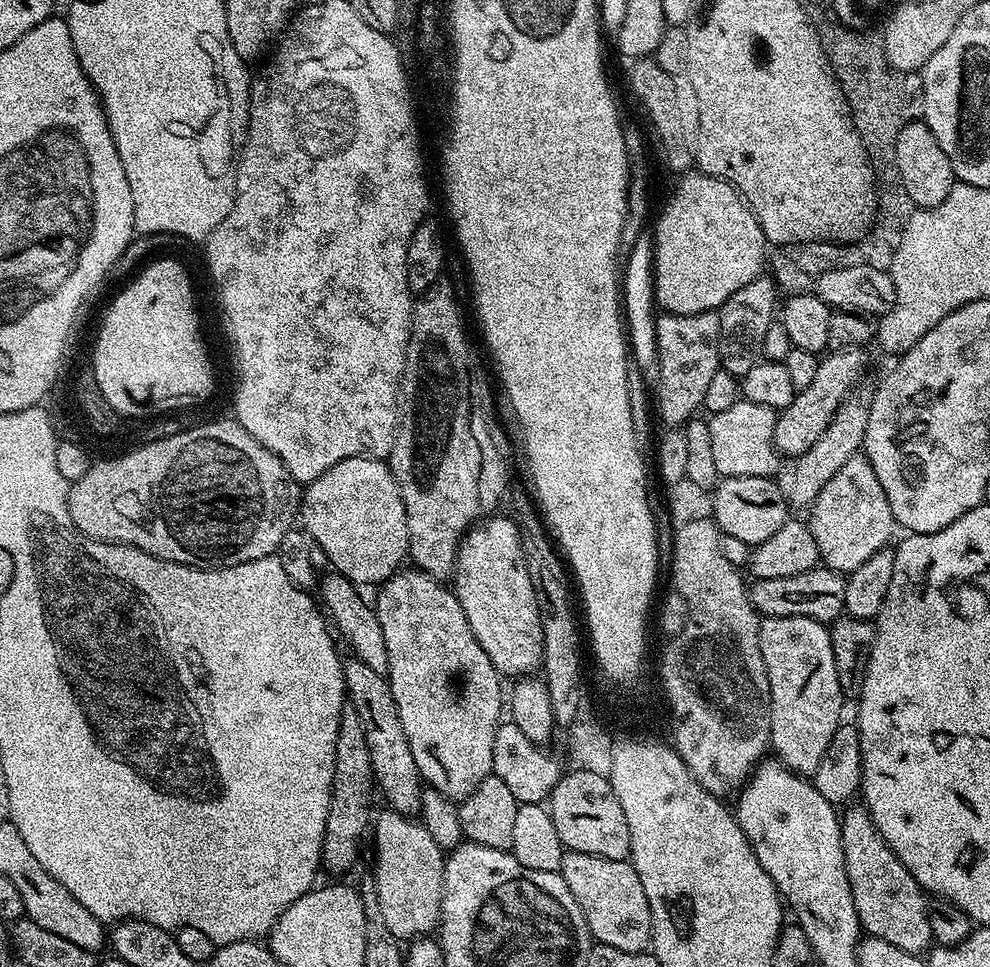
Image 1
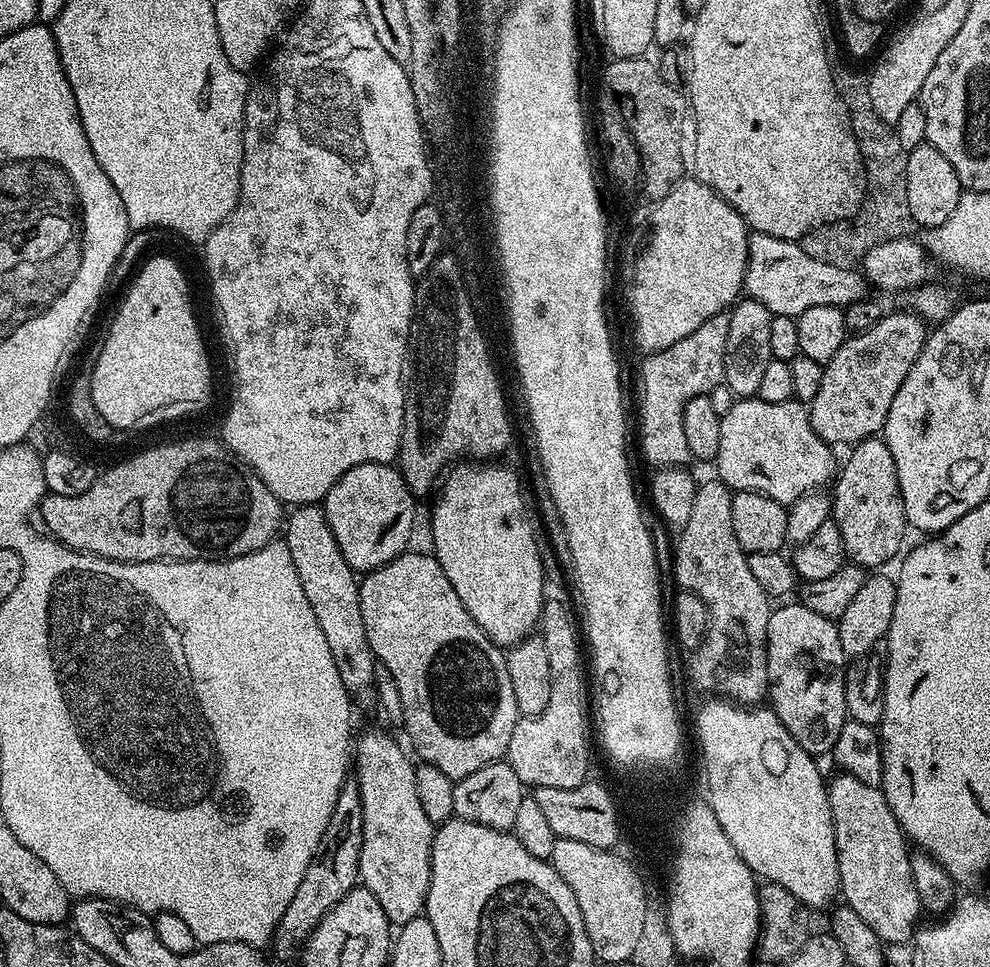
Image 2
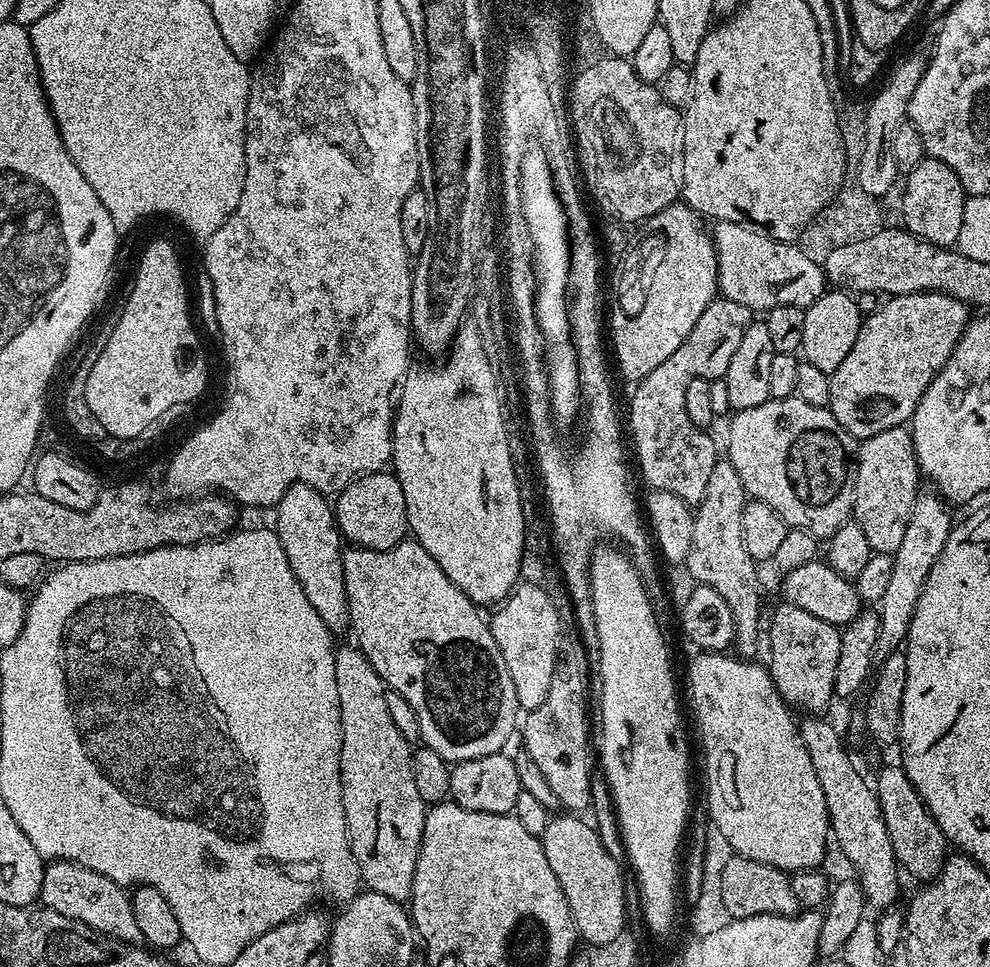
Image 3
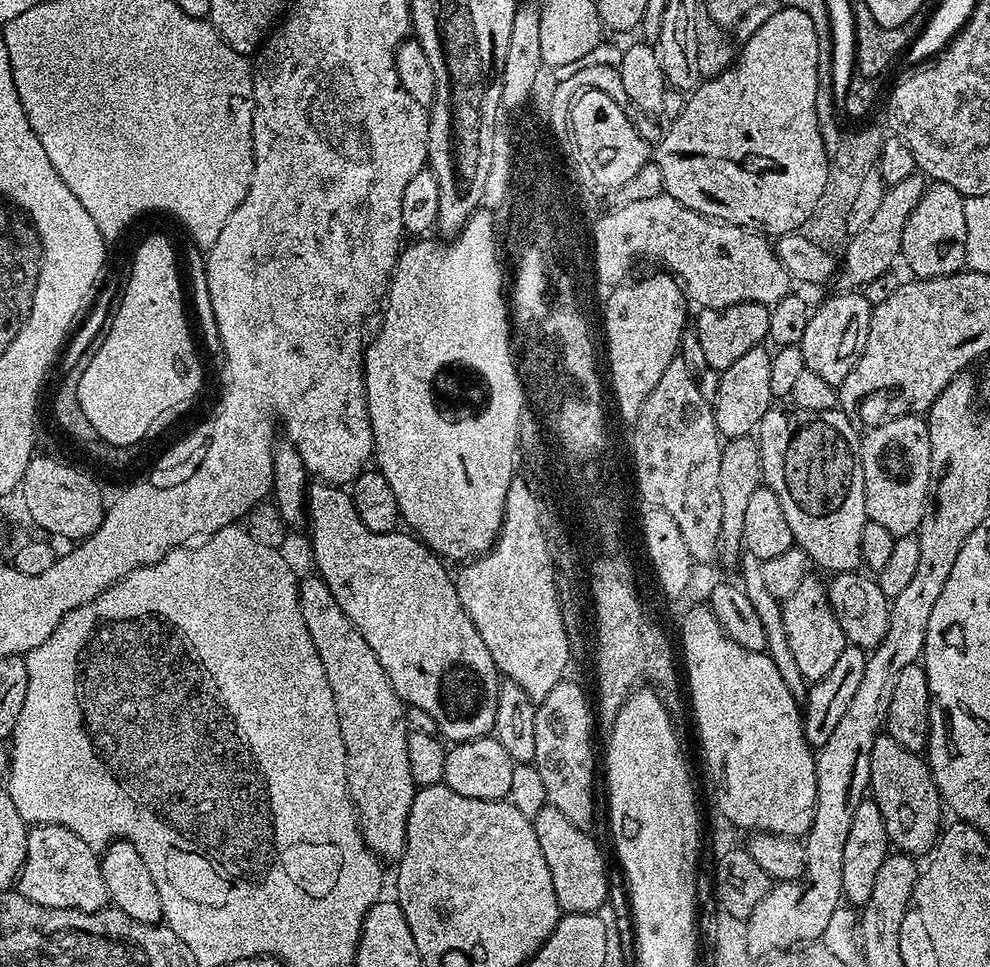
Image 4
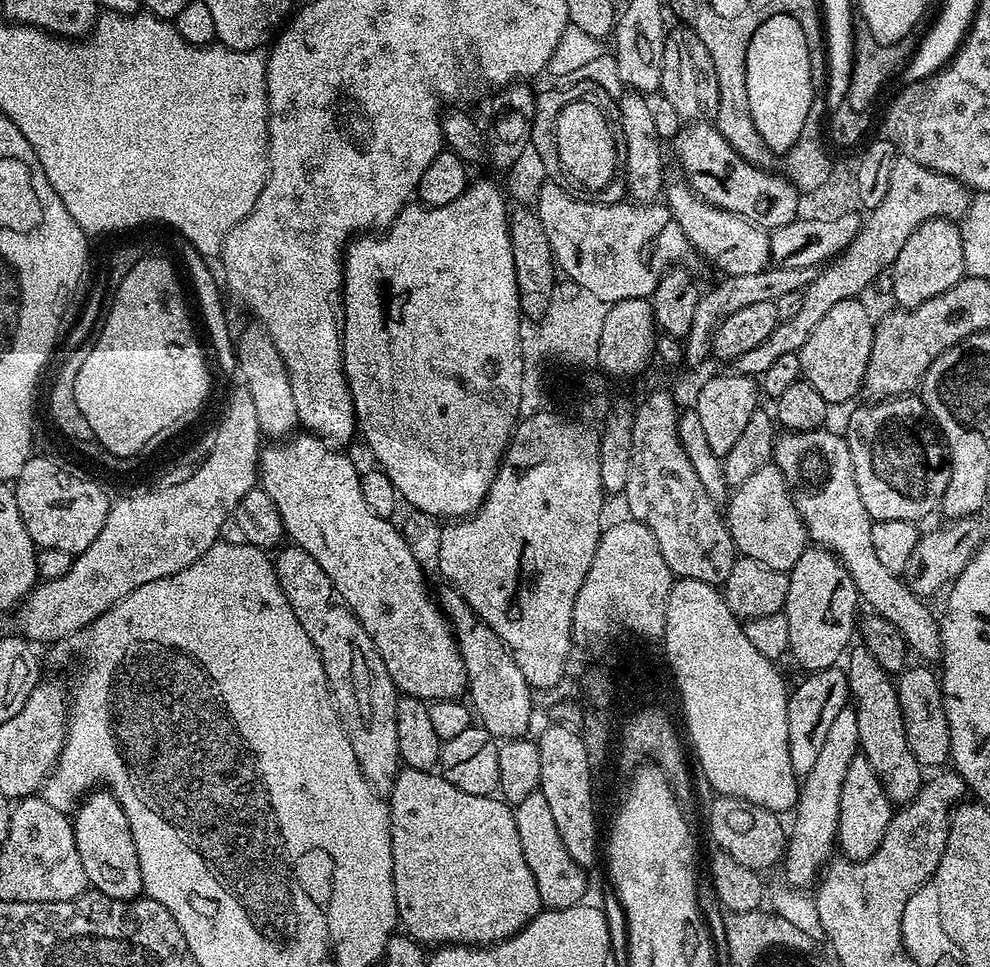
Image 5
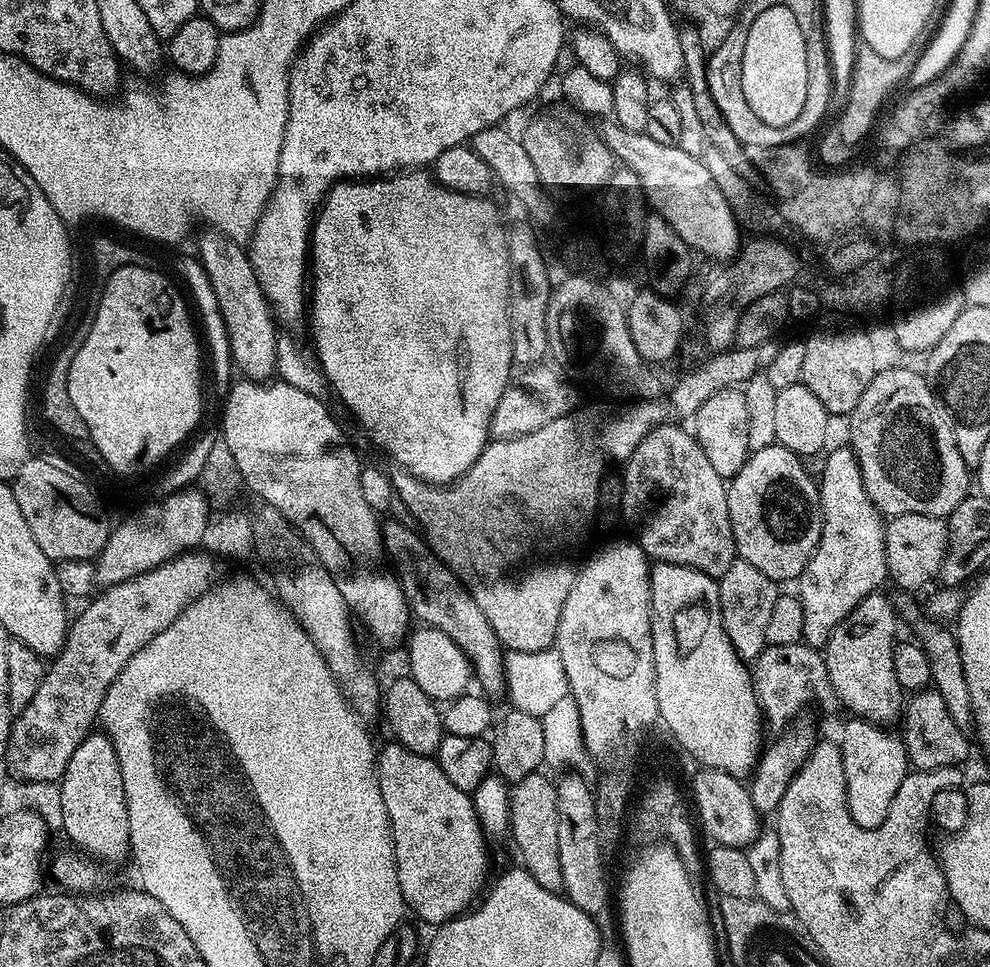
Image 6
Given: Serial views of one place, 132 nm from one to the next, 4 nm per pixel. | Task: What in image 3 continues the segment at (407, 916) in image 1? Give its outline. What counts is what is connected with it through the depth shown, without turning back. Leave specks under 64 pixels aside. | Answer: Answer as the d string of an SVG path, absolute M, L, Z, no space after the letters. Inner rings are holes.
M355 646L337 647L334 670L338 678L338 702L342 722L340 789L348 831L348 845L358 862L363 887L369 892L386 894L386 898L404 902L412 895L414 870L418 862L426 811L422 794L418 794L418 786L414 786L412 769L414 748L406 742L406 738L402 738L398 726L394 726L390 718L390 709L386 707L386 694L389 689L384 679L374 670L374 666L370 666L366 654L362 654Z

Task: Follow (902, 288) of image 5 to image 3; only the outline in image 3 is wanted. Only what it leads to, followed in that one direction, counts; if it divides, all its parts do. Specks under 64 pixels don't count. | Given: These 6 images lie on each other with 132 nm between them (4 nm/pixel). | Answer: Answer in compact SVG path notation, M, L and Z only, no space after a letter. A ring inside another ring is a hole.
M925 158L906 173L904 184L904 221L903 227L913 232L918 238L936 245L937 248L950 248L955 245L962 230L964 202L966 193L958 174L942 162Z

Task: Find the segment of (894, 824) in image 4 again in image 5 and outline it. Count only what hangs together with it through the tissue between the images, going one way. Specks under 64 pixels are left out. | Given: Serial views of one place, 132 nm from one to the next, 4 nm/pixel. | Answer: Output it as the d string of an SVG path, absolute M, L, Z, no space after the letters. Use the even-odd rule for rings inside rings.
M856 647L847 653L846 671L848 690L858 718L860 752L874 766L888 799L893 805L903 806L915 798L926 776L920 773L923 772L922 765L918 758L914 758L914 750L910 750L910 742L906 738L906 722L902 718L902 706L898 702L893 677L885 672L867 648Z

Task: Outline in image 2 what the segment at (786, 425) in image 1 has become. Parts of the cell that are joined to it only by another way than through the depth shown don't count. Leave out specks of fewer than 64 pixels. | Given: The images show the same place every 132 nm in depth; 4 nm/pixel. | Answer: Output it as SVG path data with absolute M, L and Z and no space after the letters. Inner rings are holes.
M911 310L889 311L870 330L857 332L845 339L843 346L824 365L822 390L814 394L808 417L818 434L830 446L855 446L861 440L883 433L886 414L898 394L898 386L906 382L910 366L918 362L924 343L928 340L929 325Z

